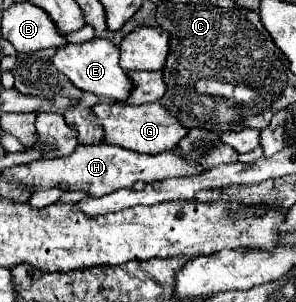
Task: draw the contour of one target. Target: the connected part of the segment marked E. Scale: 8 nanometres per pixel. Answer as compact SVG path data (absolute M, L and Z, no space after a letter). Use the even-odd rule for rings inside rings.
M94 38L94 40L84 42L84 44L68 44L64 48L58 48L58 52L52 58L54 66L76 88L80 88L84 92L92 92L92 94L102 96L102 98L110 98L110 100L122 102L132 92L132 80L128 78L128 72L124 72L120 68L118 60L120 60L118 46L114 46L110 40L104 40L104 38Z

